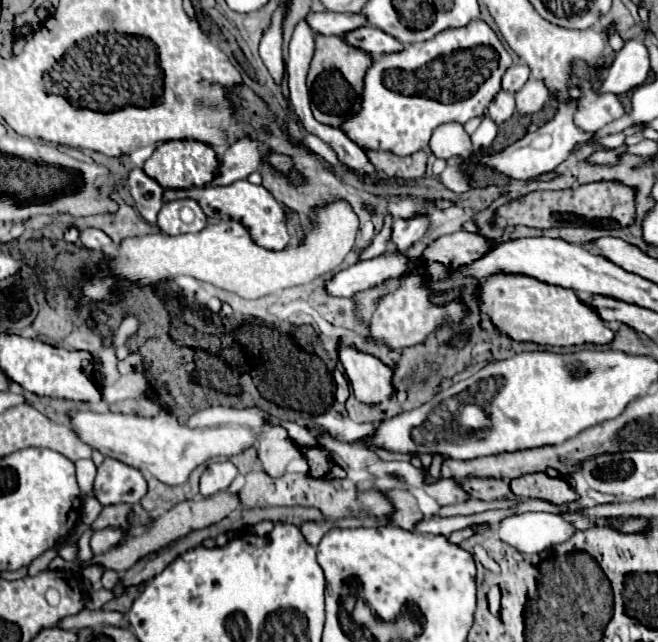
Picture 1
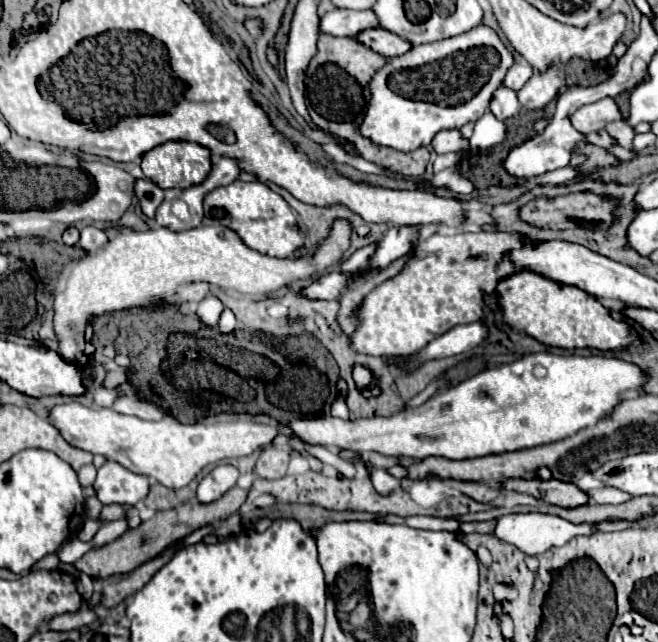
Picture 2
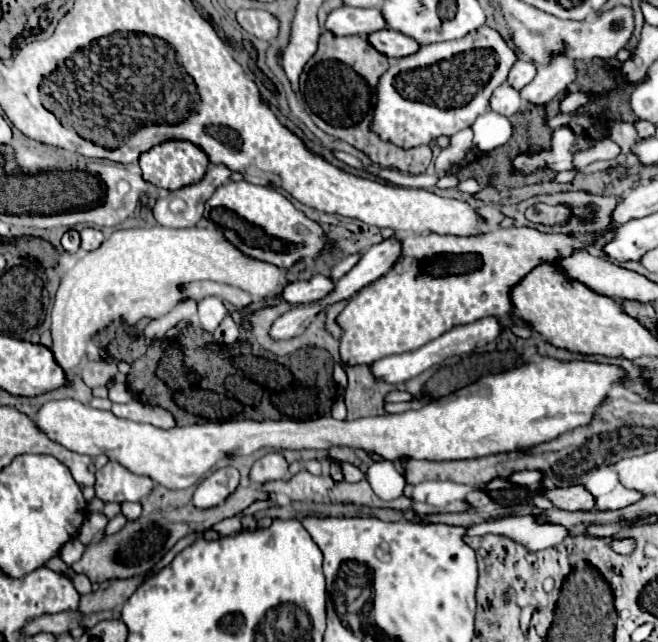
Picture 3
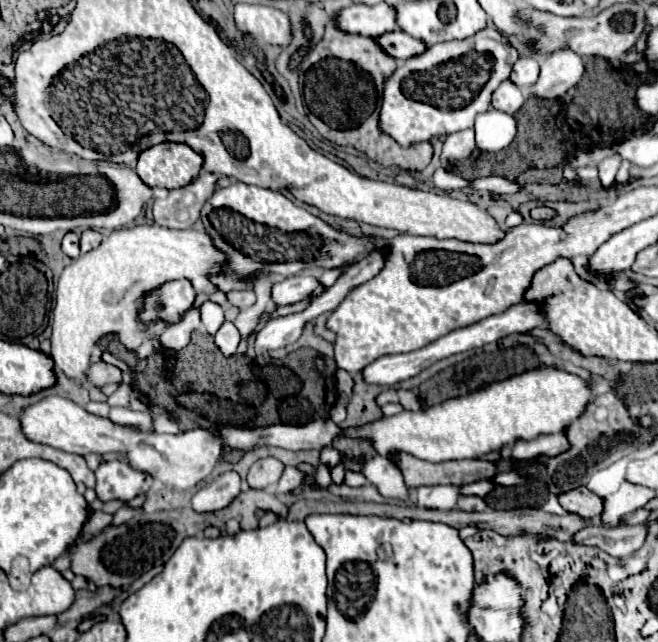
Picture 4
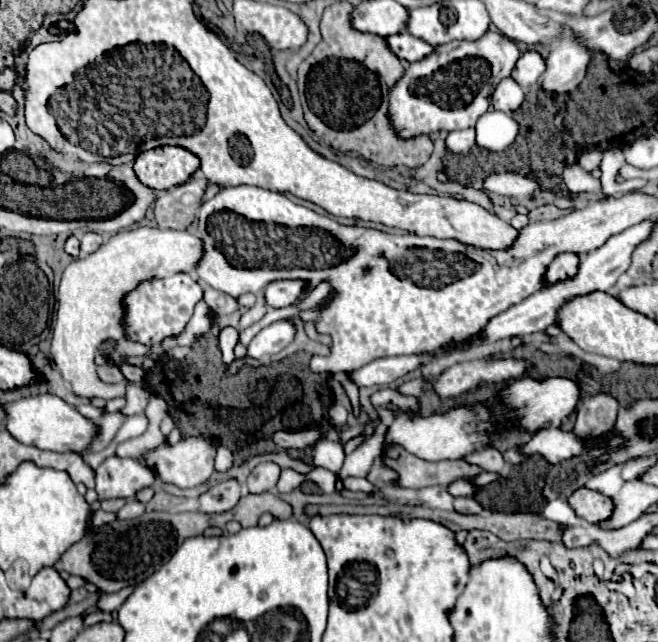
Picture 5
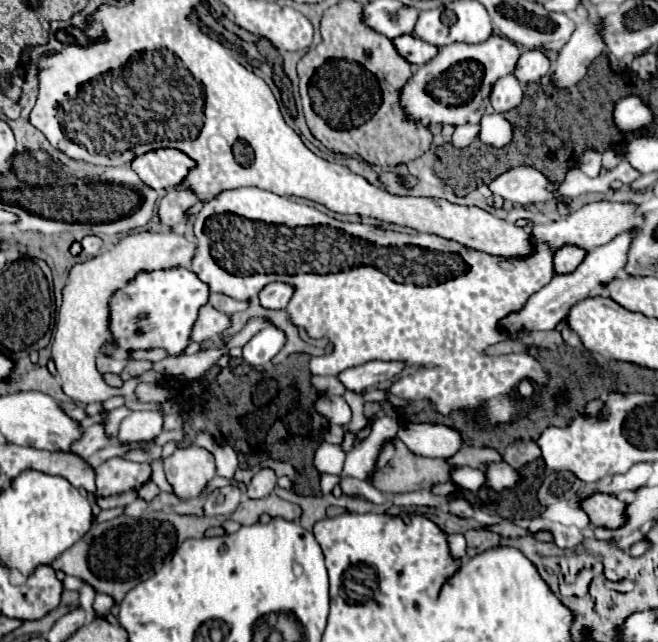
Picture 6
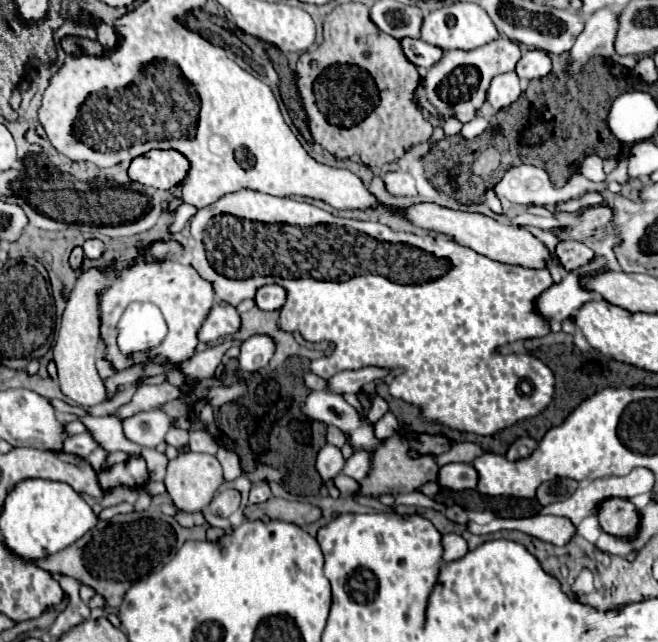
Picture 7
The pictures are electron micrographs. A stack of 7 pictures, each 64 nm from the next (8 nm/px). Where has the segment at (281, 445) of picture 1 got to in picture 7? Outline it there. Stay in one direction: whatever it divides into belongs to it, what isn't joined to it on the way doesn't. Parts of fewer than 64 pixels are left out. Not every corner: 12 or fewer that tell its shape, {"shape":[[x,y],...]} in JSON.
{"shape":[[262,482],[252,486],[250,504],[266,502],[272,492]]}

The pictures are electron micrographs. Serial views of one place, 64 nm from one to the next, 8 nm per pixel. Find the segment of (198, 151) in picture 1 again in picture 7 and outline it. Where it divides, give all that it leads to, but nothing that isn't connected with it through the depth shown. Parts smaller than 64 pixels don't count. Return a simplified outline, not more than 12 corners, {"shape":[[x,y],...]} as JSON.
{"shape":[[150,150],[128,174],[158,190],[178,186],[188,160],[176,150]]}

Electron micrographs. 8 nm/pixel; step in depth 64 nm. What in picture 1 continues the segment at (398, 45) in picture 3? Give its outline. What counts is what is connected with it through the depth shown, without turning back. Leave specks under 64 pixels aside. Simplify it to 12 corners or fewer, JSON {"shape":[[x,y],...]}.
{"shape":[[370,26],[356,28],[344,40],[374,56],[402,50],[390,34]]}

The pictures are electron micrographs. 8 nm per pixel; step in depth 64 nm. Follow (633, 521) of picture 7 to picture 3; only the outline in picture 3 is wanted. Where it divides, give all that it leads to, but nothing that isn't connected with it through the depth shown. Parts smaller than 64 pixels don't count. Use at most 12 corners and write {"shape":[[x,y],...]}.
{"shape":[[584,486],[544,490],[560,510],[596,508]]}

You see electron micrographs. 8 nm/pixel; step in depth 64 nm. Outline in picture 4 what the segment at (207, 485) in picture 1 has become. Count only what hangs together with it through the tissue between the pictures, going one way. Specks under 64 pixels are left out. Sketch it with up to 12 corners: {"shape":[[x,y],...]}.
{"shape":[[226,472],[194,494],[196,512],[228,508],[240,476]]}

